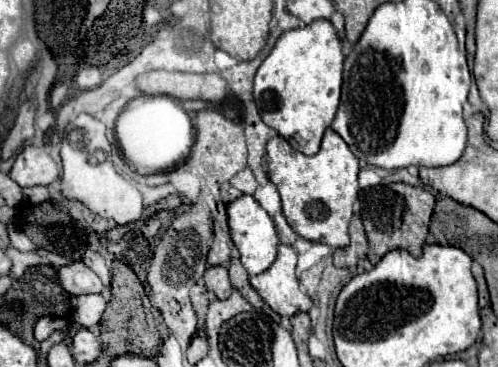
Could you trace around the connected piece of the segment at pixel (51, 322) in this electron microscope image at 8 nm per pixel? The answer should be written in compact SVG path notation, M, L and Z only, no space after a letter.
M41 317L35 325L35 339L37 341L45 341L49 339L51 333L55 331L71 331L73 323L67 319L59 319L59 317Z

